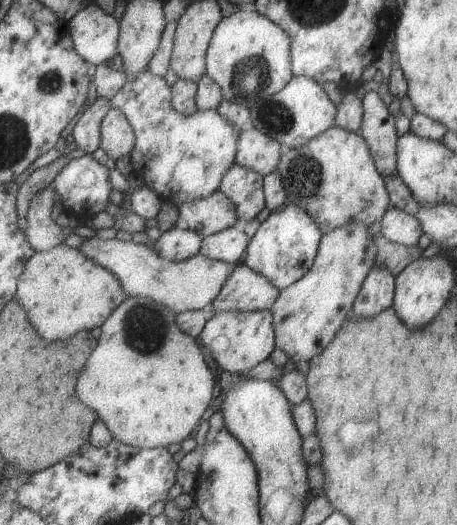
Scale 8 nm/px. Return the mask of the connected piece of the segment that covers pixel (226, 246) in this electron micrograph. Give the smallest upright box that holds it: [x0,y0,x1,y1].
[199,226,249,265]

